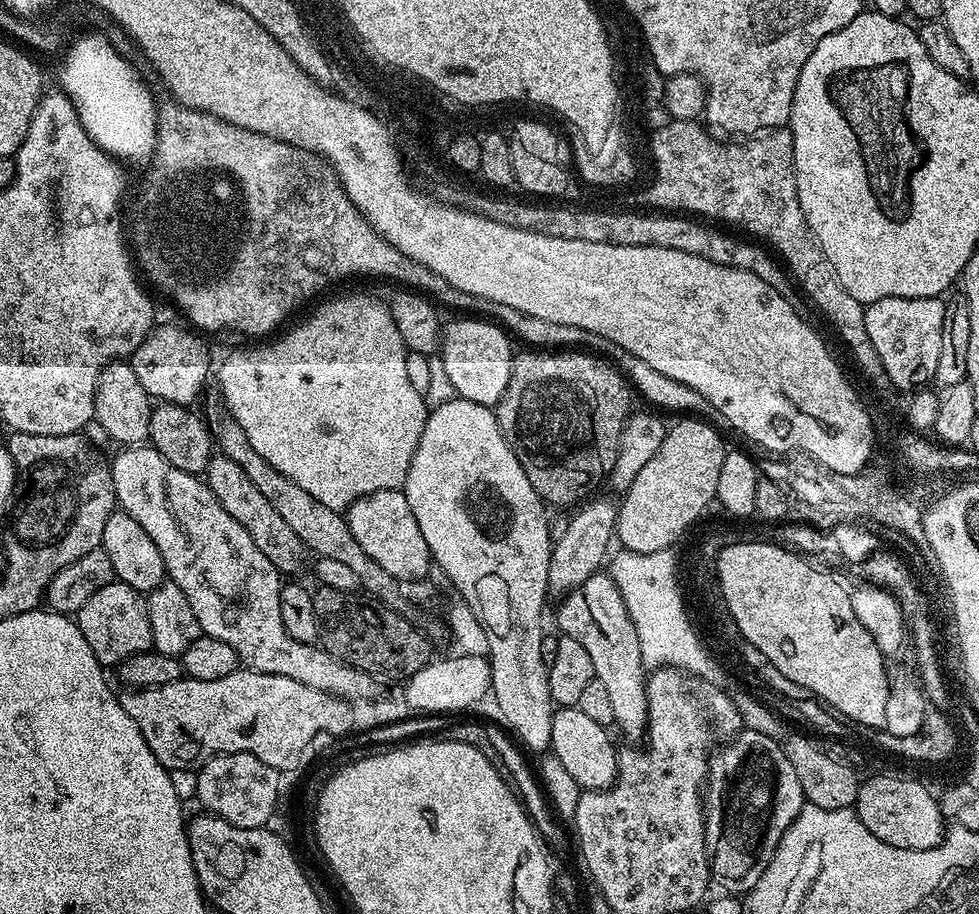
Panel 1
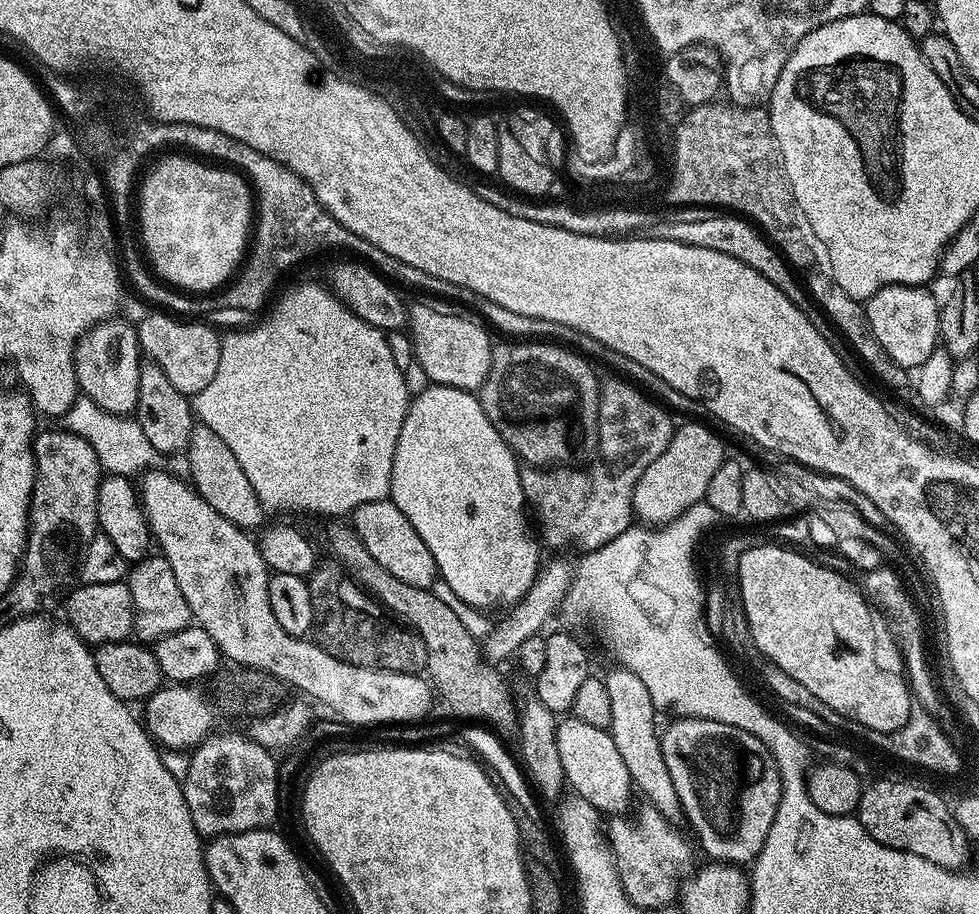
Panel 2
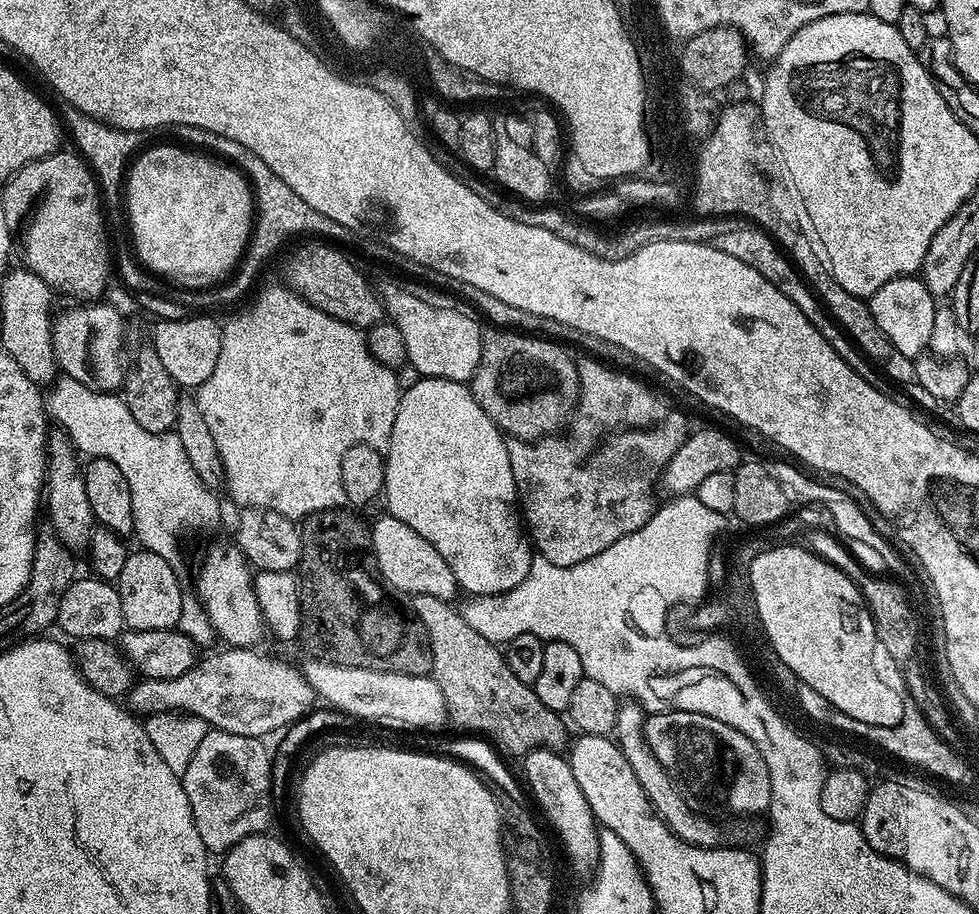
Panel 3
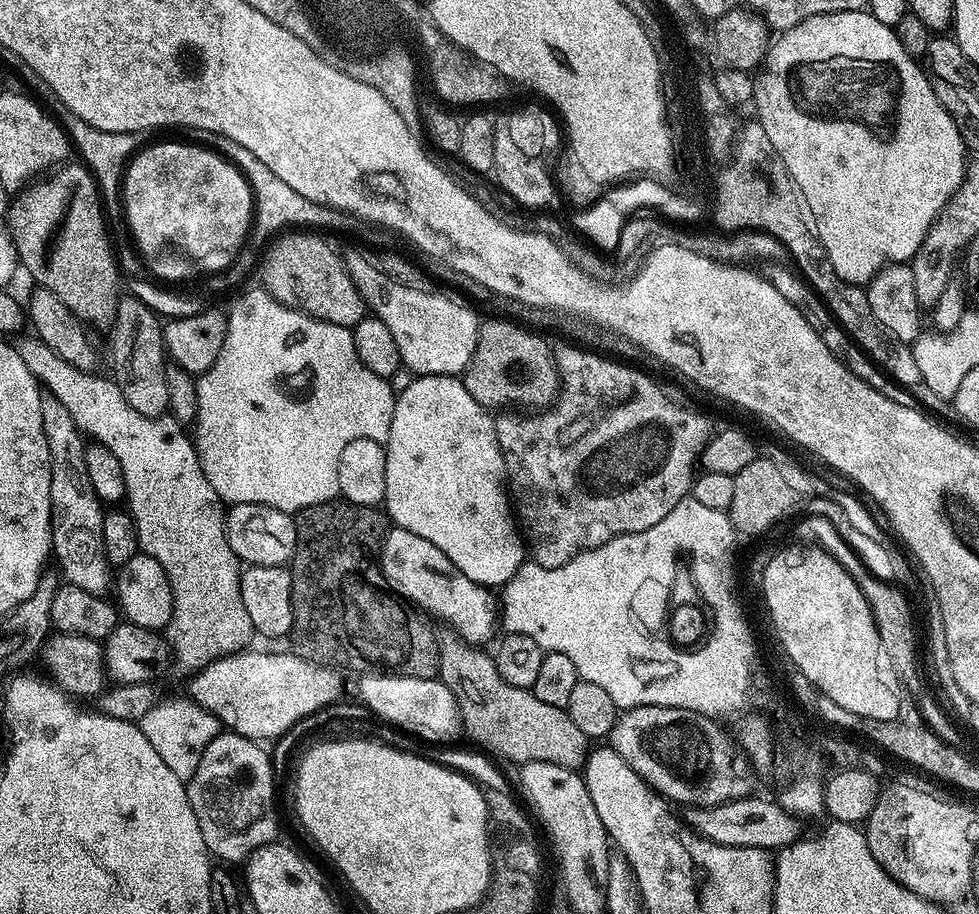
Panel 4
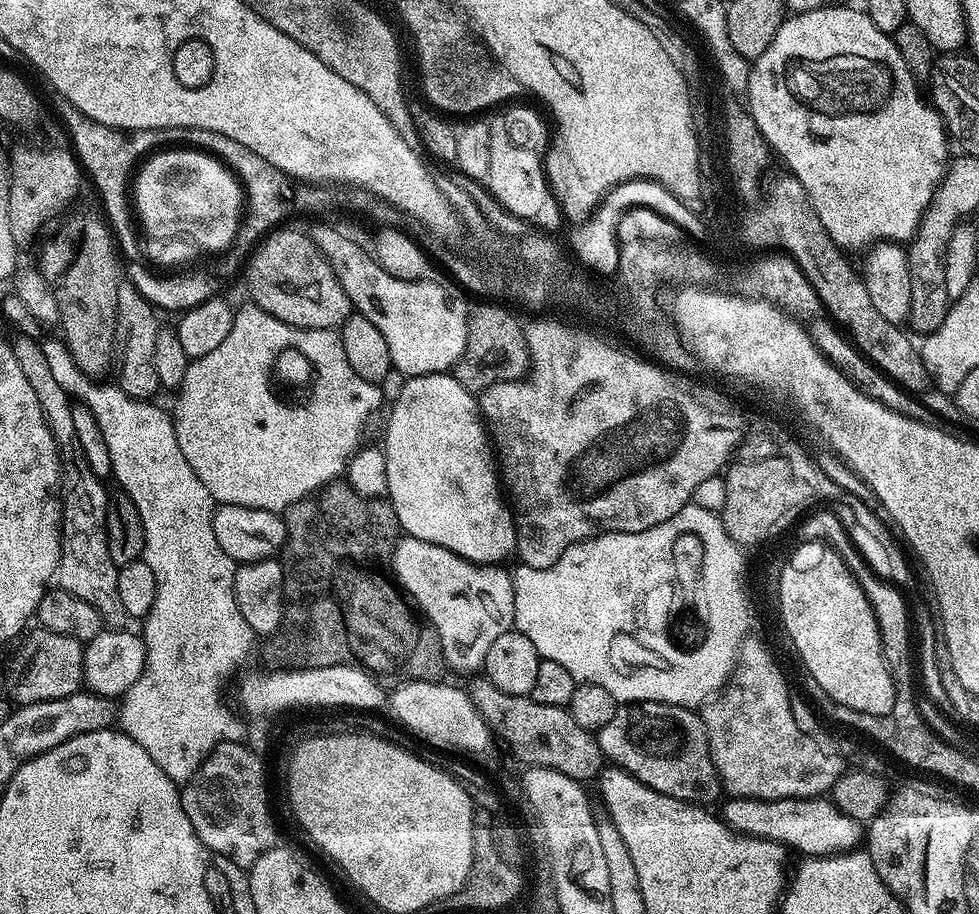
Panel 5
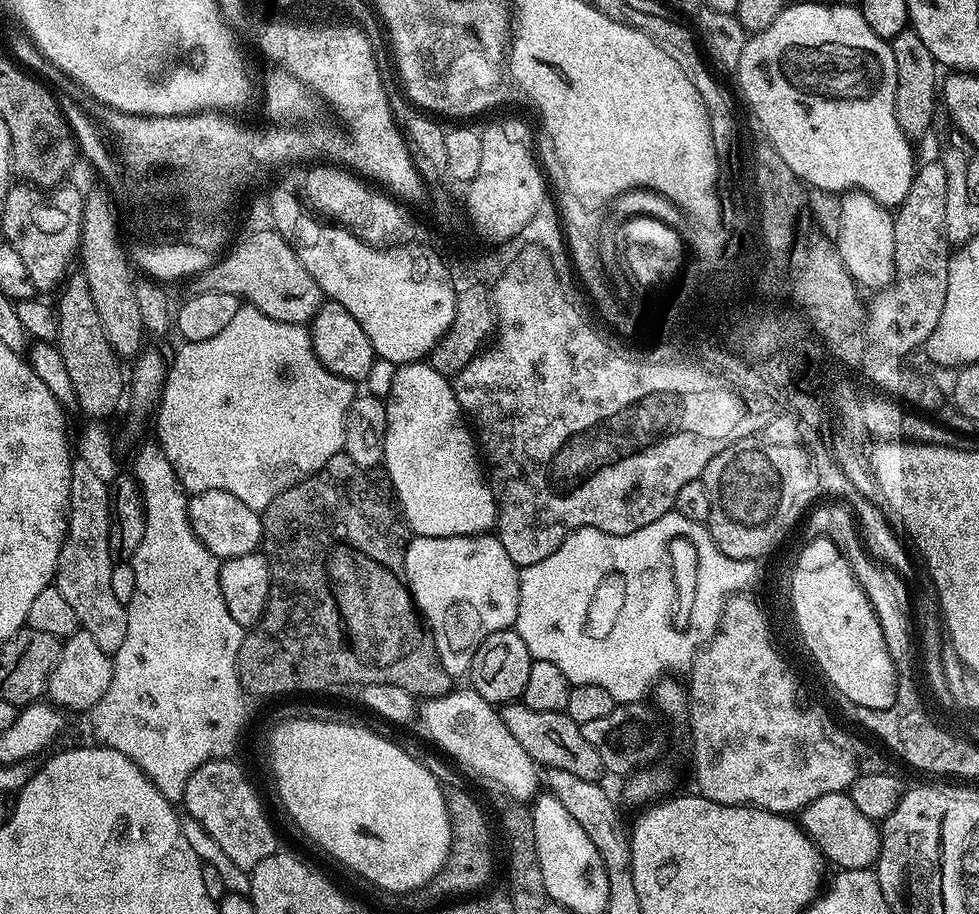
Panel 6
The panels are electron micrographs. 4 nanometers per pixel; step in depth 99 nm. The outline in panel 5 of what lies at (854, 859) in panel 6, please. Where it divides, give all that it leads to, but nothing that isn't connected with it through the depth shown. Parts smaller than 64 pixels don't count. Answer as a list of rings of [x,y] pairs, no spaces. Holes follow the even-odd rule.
[[[818,796],[806,798],[782,798],[781,800],[742,800],[739,798],[725,799],[722,819],[729,828],[744,836],[757,836],[763,840],[773,840],[784,845],[793,853],[801,852],[801,857],[815,858],[817,856],[839,856],[845,852],[859,849],[862,844],[861,821],[844,814],[831,799]]]

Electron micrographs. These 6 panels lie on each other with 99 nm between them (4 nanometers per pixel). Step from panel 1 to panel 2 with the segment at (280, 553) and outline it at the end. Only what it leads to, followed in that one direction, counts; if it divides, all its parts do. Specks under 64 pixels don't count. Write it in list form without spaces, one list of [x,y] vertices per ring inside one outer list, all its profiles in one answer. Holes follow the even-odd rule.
[[[199,422],[193,423],[192,437],[188,439],[186,449],[187,456],[188,472],[192,475],[192,478],[190,477],[192,488],[203,500],[210,502],[210,506],[214,506],[214,510],[218,510],[222,518],[226,518],[242,530],[253,530],[252,528],[256,527],[259,529],[265,523],[263,520],[266,509],[260,503],[258,494],[254,494],[254,486],[250,486],[250,478],[246,478],[242,466],[238,466],[238,458],[234,458],[234,450],[230,450],[230,446],[226,446],[226,442],[222,442],[222,438],[218,438],[218,434],[210,430],[210,426]]]

